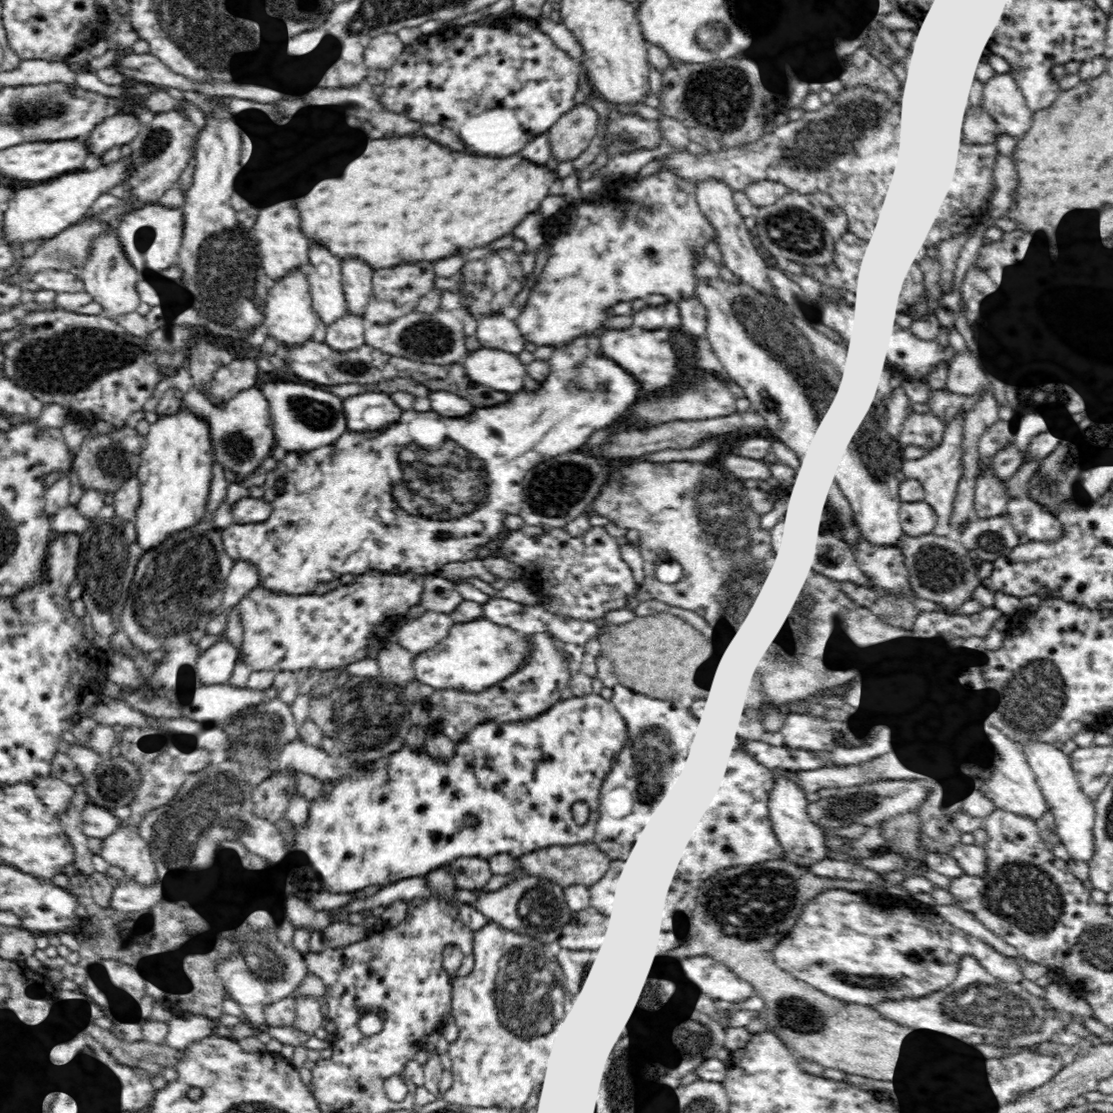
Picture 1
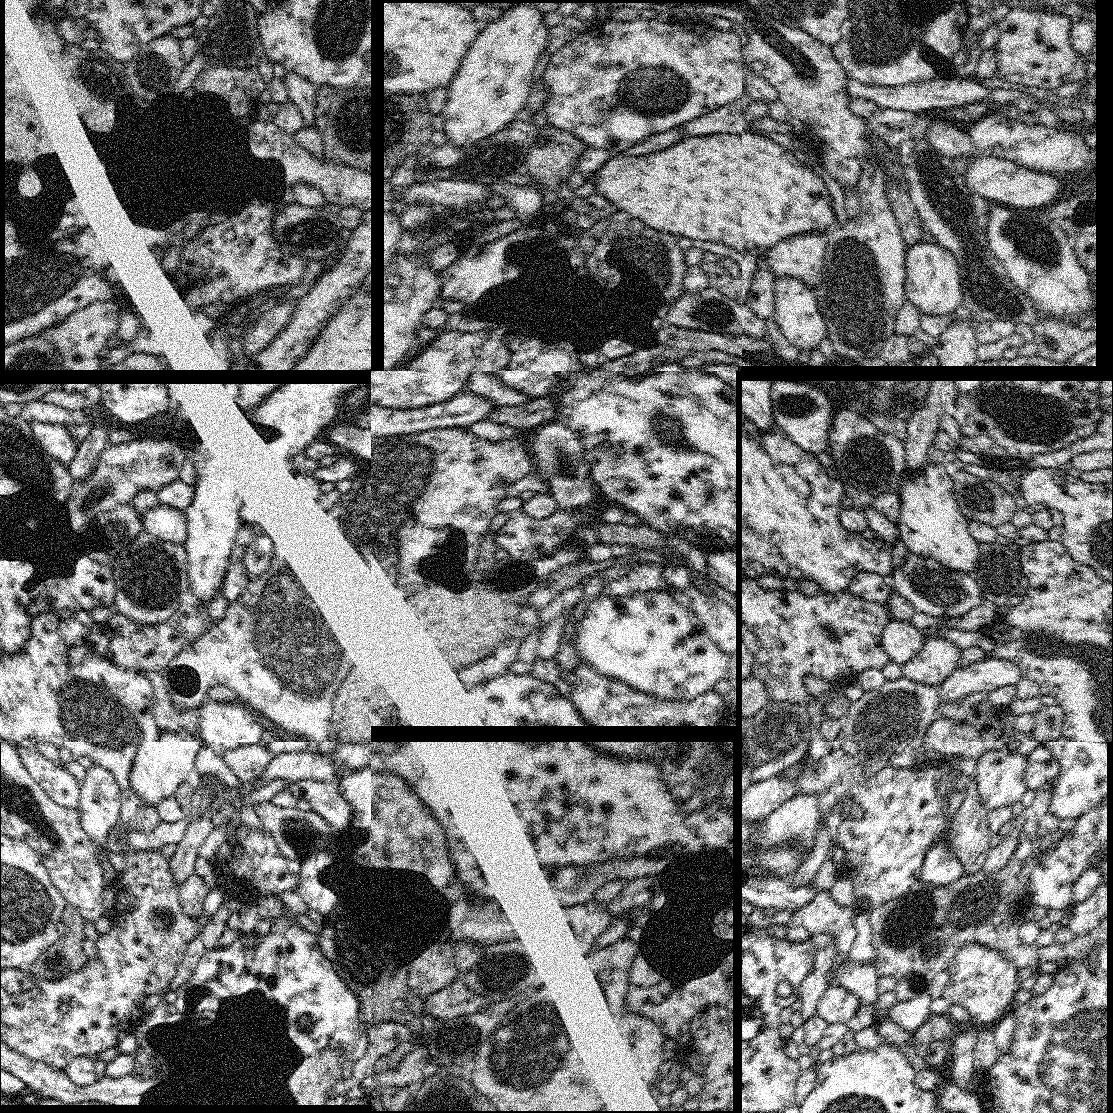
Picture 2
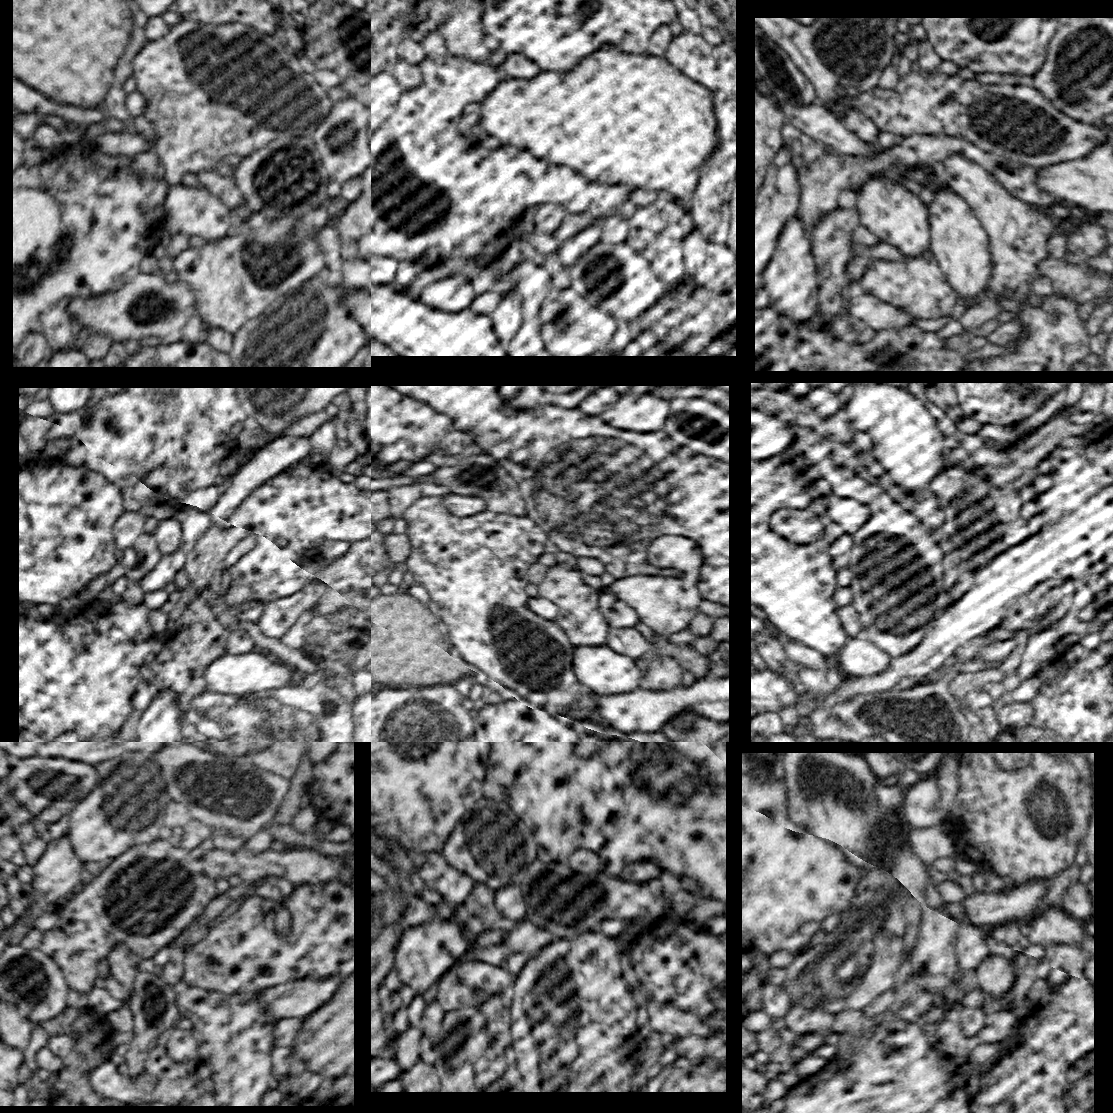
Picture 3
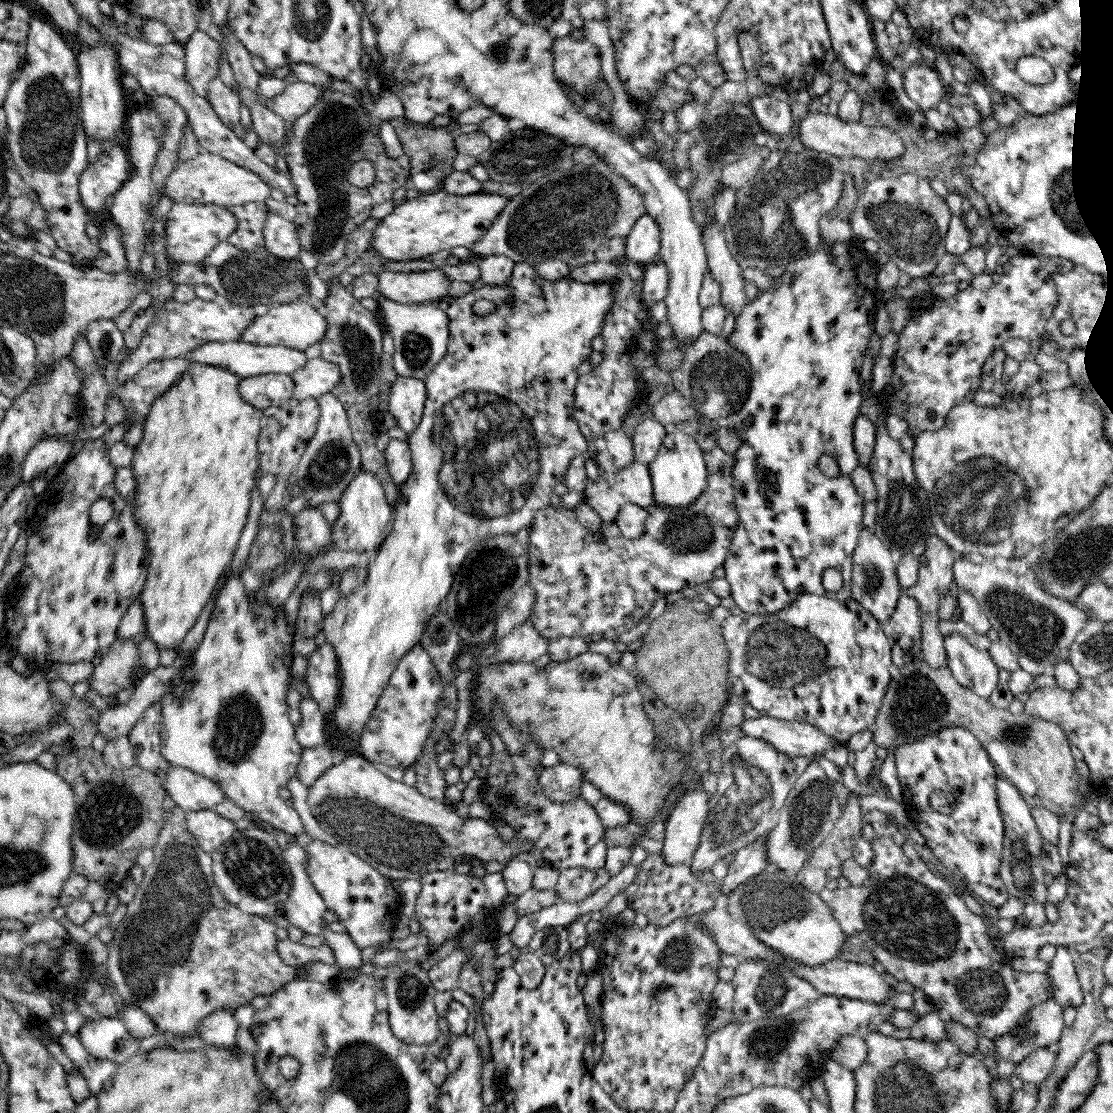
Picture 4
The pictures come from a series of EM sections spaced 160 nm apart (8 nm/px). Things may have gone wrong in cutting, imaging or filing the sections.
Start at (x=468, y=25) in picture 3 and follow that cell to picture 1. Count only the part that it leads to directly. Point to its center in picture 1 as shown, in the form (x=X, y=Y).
(x=569, y=137)

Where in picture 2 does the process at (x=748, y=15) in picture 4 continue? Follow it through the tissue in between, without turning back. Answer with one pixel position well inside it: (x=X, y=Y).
(x=1089, y=772)

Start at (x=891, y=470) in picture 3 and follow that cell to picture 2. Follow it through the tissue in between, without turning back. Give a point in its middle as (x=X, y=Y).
(x=935, y=528)

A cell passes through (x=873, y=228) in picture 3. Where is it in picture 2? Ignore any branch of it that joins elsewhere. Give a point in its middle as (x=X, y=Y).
(x=932, y=282)

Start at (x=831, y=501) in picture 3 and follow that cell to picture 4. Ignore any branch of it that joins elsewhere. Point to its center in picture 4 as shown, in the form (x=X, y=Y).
(x=496, y=270)

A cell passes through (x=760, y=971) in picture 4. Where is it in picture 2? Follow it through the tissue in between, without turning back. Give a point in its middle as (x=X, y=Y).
(x=62, y=787)

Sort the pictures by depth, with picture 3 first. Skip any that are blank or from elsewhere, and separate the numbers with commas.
3, 4, 1, 2

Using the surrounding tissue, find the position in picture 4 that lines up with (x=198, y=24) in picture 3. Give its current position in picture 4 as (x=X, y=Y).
(x=123, y=1000)

